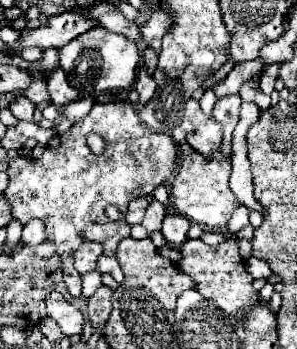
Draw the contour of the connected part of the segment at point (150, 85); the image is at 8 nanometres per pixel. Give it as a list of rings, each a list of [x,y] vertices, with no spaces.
[[[145,67],[139,68],[138,77],[134,81],[134,89],[138,91],[138,105],[146,105],[150,101],[150,97],[154,95],[156,81],[152,75],[148,75]]]

